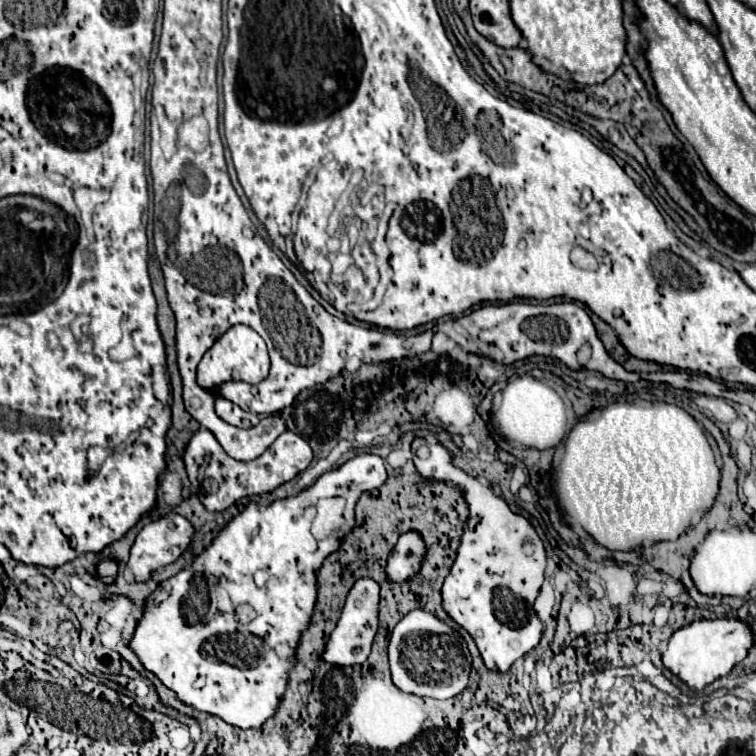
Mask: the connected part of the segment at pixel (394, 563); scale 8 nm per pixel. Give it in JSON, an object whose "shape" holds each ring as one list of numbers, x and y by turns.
{"shape":[[409,530,399,536,393,552,387,558,387,580,389,582,409,582,421,570,421,562,425,558,427,546,423,536,417,530]]}

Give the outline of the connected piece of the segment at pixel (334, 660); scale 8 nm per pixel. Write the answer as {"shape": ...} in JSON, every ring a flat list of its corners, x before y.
{"shape":[[359,578,349,590,343,614,323,652,323,660,331,664,339,664,339,666,363,664,371,652,371,644,377,634,377,624,379,624,377,614,379,614,379,584,371,578]]}

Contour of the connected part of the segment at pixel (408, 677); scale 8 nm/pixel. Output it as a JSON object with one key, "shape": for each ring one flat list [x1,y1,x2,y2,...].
{"shape":[[411,610,391,632,389,640,391,680,403,692,427,698,451,698,463,692,469,680,471,658,465,640,445,622,423,610]]}

